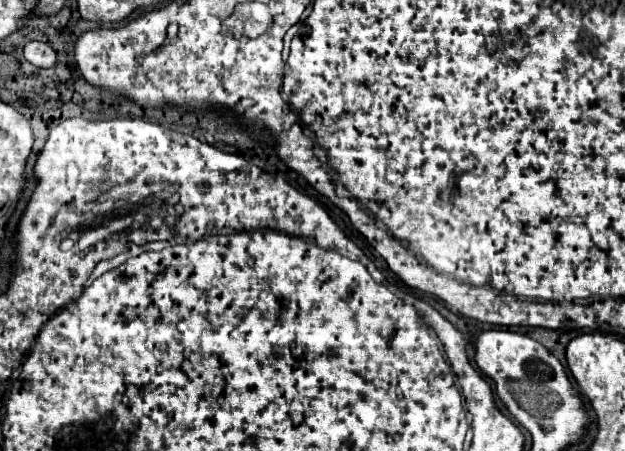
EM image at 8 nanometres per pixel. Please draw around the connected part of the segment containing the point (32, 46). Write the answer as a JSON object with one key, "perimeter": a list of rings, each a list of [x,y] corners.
{"perimeter":[[[38,41],[28,43],[24,47],[24,55],[36,67],[52,67],[56,63],[56,53],[46,43],[38,43]]]}

